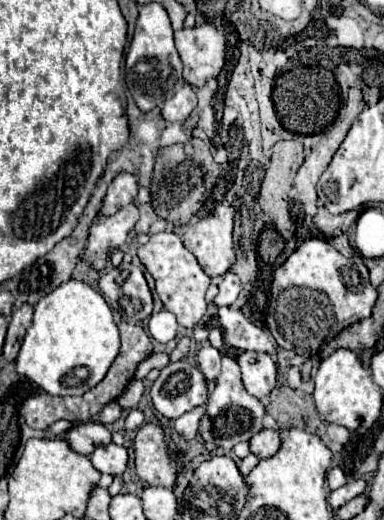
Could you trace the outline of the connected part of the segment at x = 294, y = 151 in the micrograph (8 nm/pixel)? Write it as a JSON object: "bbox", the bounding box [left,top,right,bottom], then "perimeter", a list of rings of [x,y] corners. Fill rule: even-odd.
{"bbox":[261,144,303,240],"perimeter":[[[275,144],[271,164],[261,184],[261,210],[273,220],[275,228],[285,240],[295,234],[295,224],[289,216],[289,190],[293,178],[303,164],[303,144]]]}

